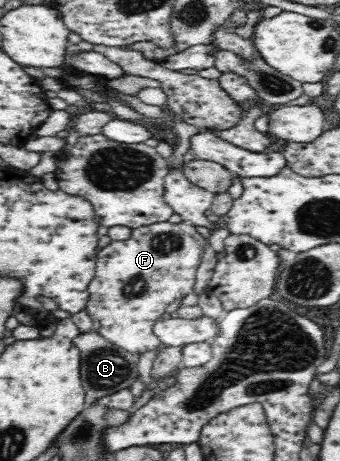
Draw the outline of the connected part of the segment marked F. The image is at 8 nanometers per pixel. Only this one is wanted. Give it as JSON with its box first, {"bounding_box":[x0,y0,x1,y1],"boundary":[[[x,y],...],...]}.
{"bounding_box":[85,221,208,354],"boundary":[[[185,221],[141,226],[132,230],[128,240],[111,242],[98,252],[96,273],[88,286],[90,296],[85,311],[92,320],[91,330],[133,354],[143,354],[157,348],[162,342],[153,333],[153,326],[165,314],[169,304],[193,293],[195,272],[202,262],[207,244],[208,240],[197,232],[196,226]]]}

